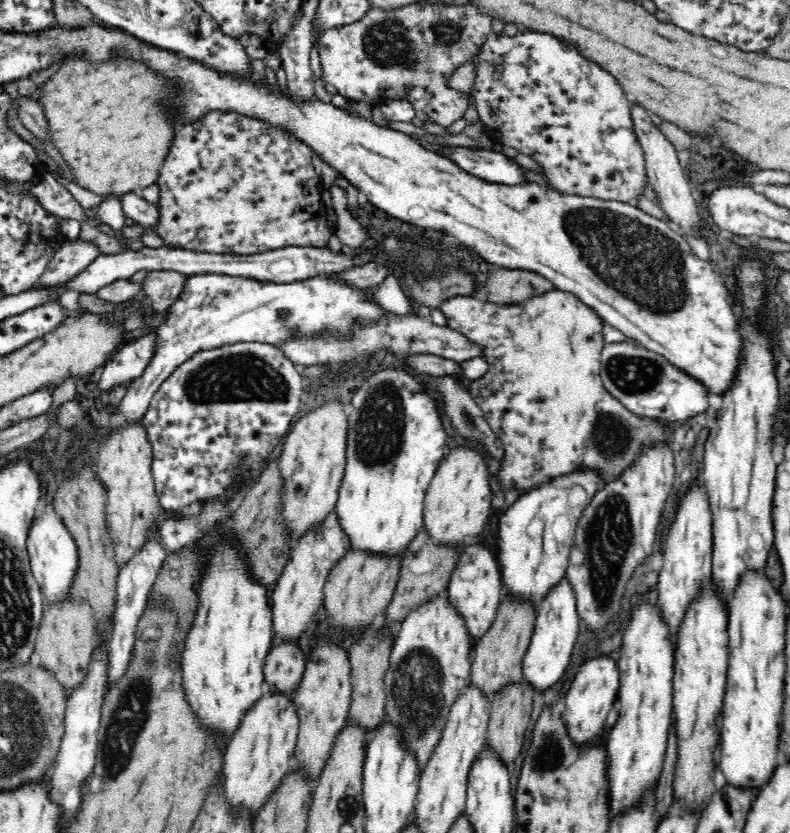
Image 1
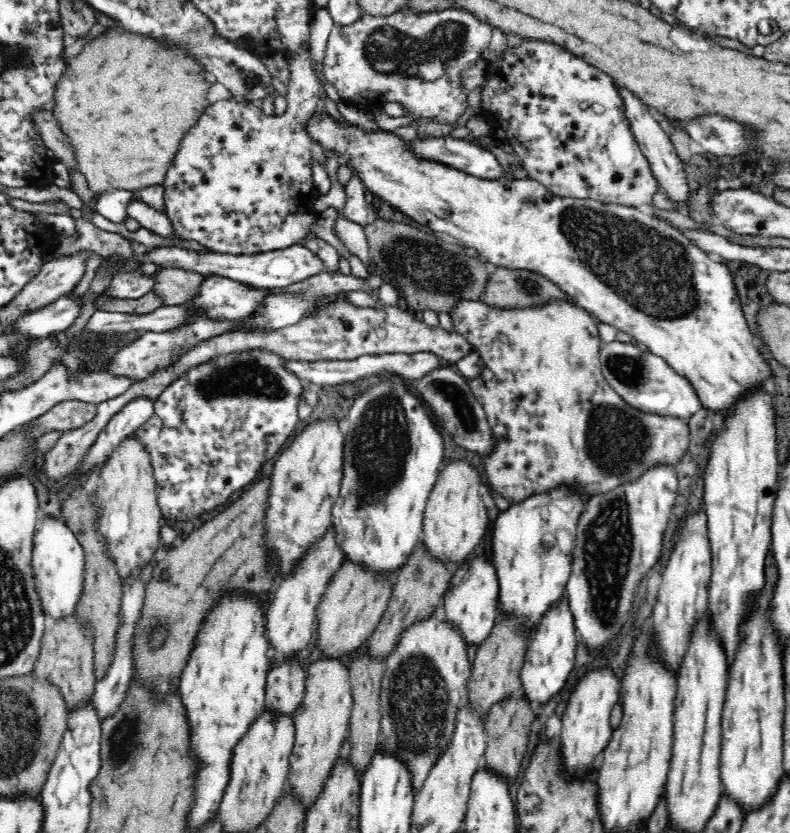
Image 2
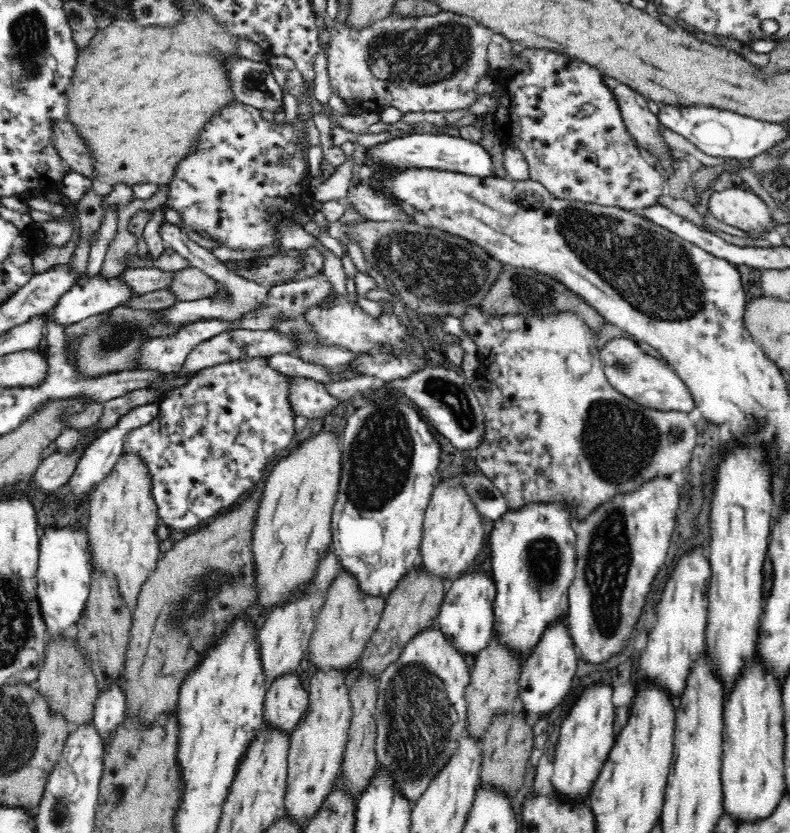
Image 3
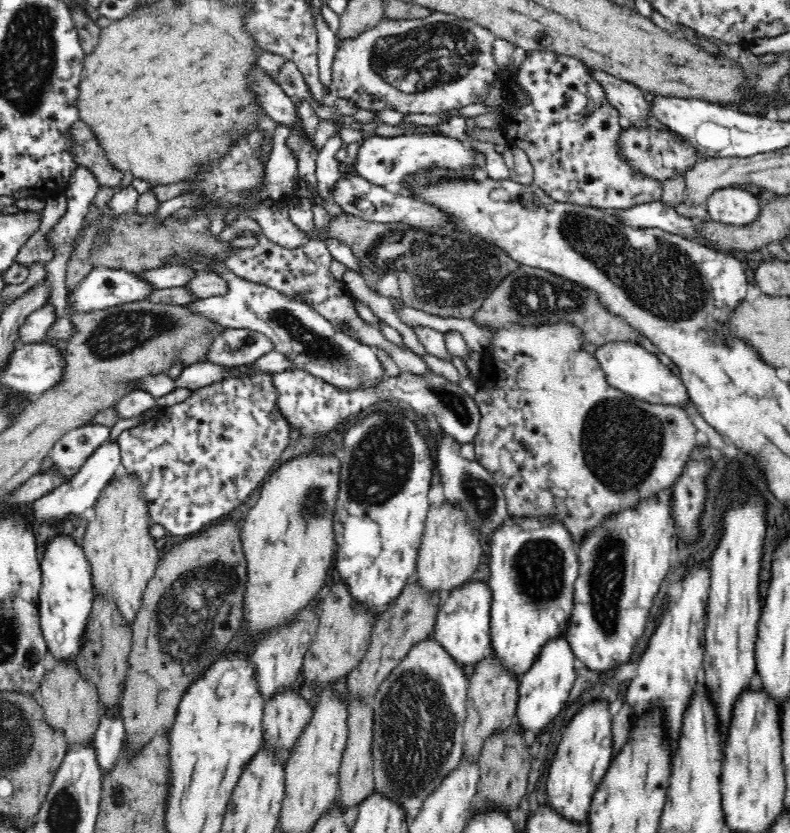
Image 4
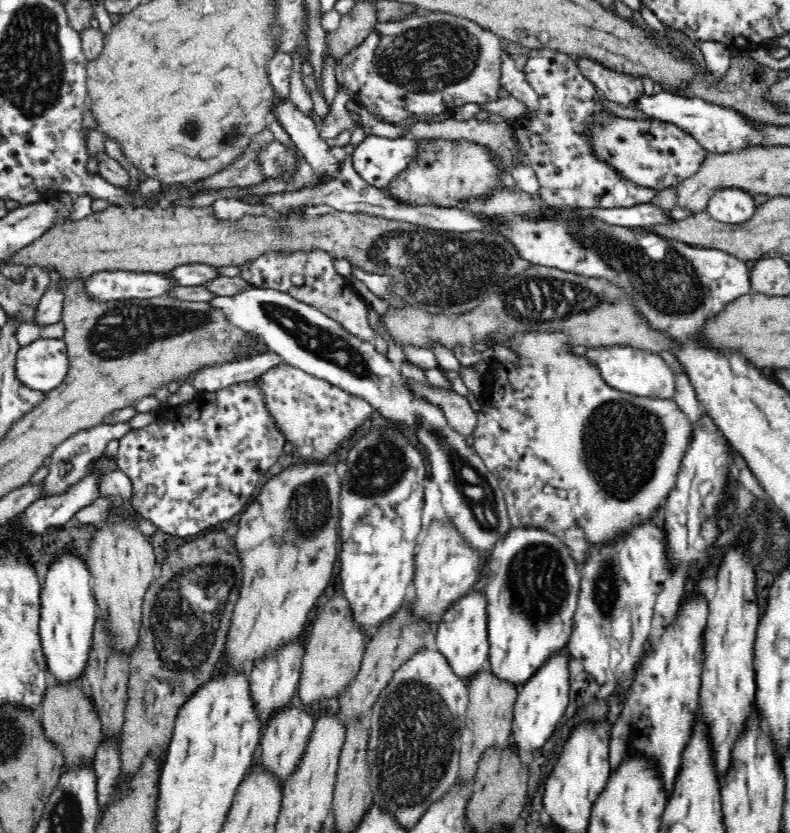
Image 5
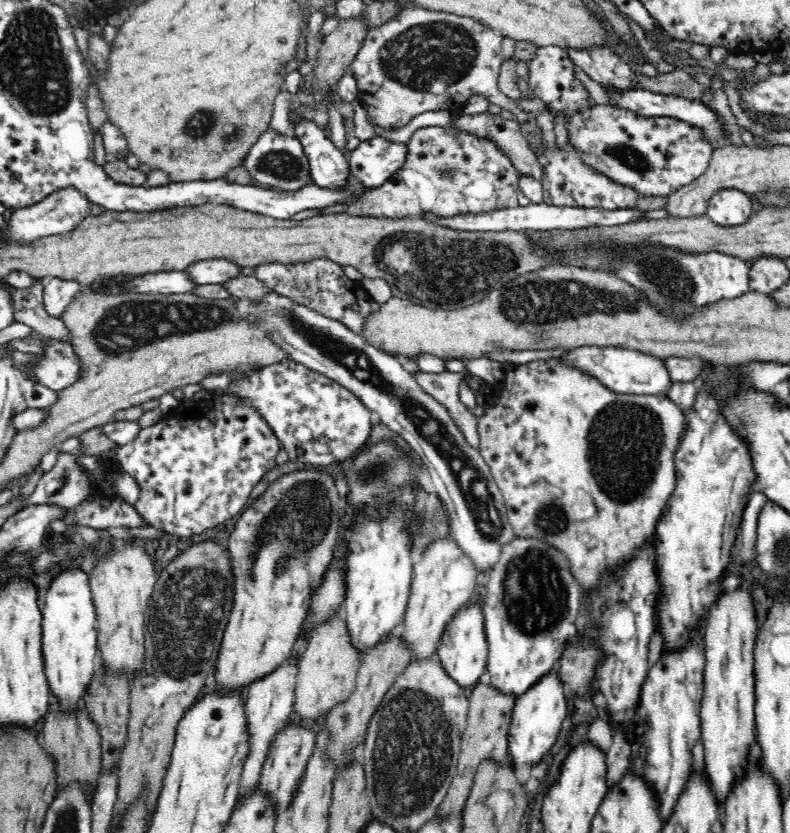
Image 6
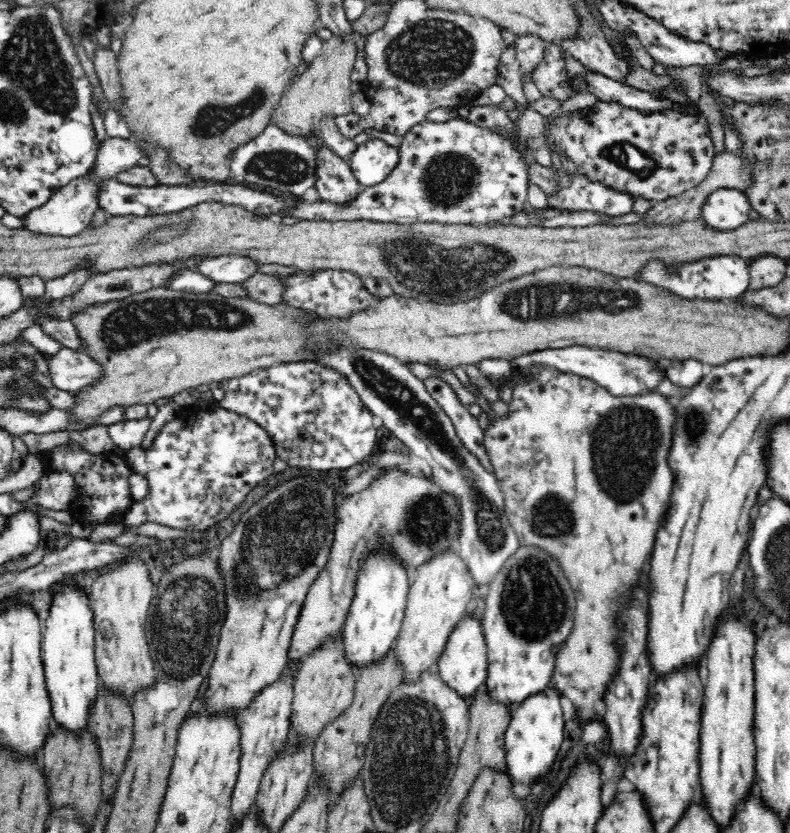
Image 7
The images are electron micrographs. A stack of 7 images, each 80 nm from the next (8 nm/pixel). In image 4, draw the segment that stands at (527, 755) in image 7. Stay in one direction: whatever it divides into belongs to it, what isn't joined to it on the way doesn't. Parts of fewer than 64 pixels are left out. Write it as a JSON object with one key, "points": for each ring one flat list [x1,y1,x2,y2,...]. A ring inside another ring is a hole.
{"points":[[564,634,550,638,532,666,519,675,519,699,517,702,517,717,522,730,542,734,542,730,564,710,566,700,576,678,575,656]]}

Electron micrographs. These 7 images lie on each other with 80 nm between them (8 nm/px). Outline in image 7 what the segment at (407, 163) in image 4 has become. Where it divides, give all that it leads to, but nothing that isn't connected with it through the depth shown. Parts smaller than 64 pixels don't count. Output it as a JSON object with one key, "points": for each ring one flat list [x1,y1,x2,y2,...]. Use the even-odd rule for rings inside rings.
{"points":[[368,139,349,156,350,168,363,188,386,180,399,161,399,147,381,139]]}

